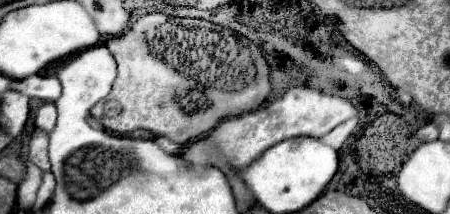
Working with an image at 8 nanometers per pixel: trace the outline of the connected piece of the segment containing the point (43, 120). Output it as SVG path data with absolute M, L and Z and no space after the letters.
M45 103L39 107L37 115L35 115L35 125L45 131L45 133L51 133L53 127L57 123L57 111L55 111L55 105L53 103Z

